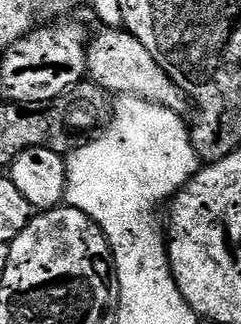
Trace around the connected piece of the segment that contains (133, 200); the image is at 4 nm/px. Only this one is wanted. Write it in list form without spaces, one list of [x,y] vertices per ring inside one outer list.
[[[132,96],[118,97],[115,106],[120,113],[116,115],[112,125],[65,158],[66,181],[63,198],[68,205],[84,212],[105,234],[118,271],[168,271],[169,243],[167,230],[163,225],[163,207],[197,175],[203,162],[197,157],[190,127],[187,122],[185,126],[186,119],[182,115],[149,102],[146,98]]]

